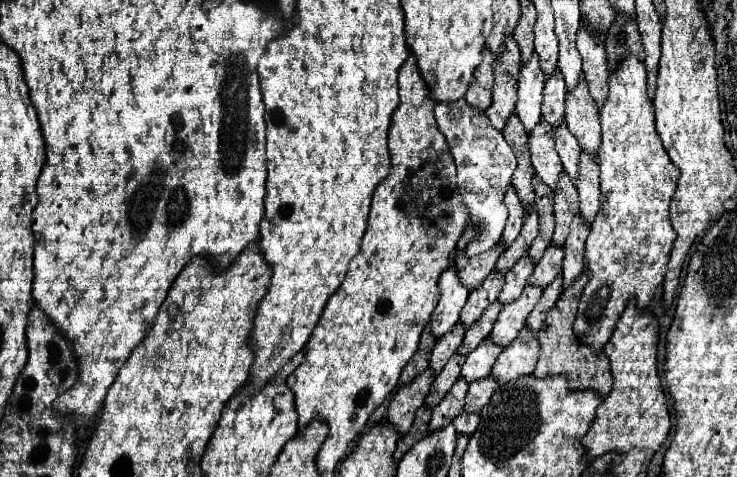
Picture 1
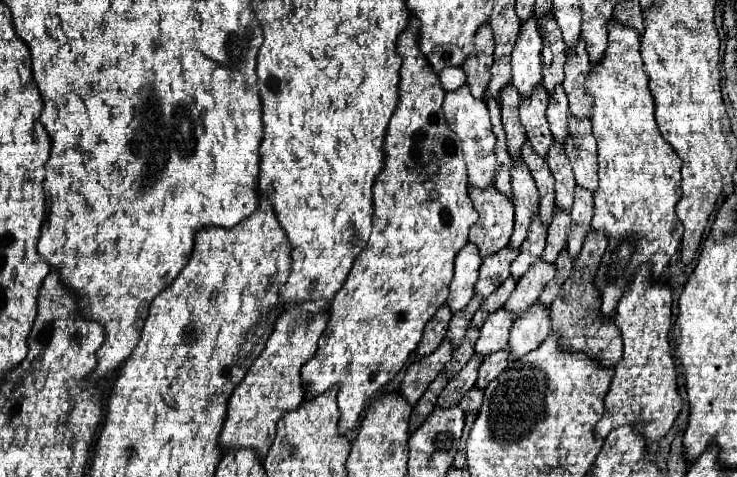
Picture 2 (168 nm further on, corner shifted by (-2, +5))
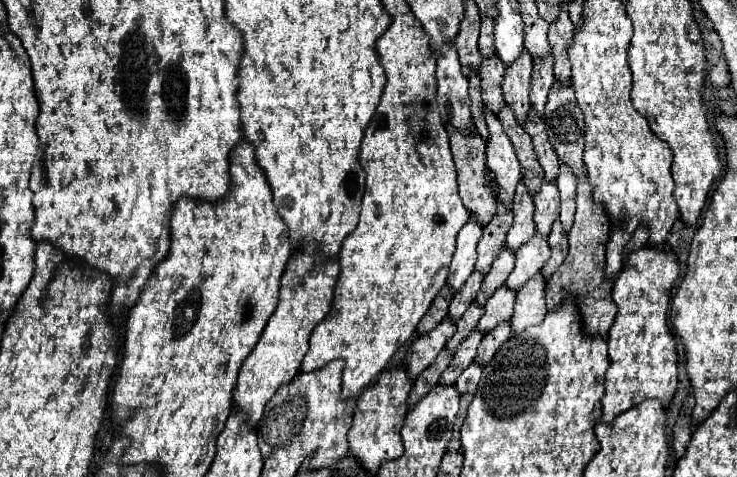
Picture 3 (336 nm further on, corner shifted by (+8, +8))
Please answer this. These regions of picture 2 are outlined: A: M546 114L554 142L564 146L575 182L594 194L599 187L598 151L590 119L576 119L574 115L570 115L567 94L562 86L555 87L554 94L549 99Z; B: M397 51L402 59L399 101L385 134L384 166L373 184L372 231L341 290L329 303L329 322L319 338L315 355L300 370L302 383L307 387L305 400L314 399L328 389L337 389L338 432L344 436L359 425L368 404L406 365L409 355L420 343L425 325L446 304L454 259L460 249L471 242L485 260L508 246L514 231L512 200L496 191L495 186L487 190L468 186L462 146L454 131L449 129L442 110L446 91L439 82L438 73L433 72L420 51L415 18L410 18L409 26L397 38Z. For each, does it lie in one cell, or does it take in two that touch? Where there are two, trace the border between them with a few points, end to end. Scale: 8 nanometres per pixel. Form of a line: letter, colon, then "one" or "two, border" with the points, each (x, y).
A: two, border (569, 113), (567, 117), (569, 136), (565, 146)
B: two, border (469, 186), (468, 196), (477, 213), (477, 219), (468, 229), (468, 241)

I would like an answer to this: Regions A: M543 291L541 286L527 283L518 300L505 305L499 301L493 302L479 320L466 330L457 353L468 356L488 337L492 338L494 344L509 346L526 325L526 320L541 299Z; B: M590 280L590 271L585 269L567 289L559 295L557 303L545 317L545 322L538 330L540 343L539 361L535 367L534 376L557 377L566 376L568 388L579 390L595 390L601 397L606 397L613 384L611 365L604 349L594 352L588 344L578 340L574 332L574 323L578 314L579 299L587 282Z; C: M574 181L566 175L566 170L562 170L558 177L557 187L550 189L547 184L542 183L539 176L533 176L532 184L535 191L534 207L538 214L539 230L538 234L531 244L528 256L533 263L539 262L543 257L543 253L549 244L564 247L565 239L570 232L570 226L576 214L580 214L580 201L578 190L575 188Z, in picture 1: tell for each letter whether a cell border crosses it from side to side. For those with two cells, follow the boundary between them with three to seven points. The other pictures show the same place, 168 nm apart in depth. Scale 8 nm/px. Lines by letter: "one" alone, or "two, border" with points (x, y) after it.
A: two, border (504, 305), (498, 311), (489, 334), (490, 336)
B: one
C: two, border (554, 189), (553, 215), (555, 225), (551, 238), (552, 243)

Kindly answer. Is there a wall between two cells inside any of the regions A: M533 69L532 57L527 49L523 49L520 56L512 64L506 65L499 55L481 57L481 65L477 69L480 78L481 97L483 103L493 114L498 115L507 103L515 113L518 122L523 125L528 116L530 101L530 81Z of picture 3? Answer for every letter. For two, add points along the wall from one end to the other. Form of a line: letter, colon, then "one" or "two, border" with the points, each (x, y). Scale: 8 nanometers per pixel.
A: two, border (506, 65), (501, 80), (501, 95), (506, 102)

